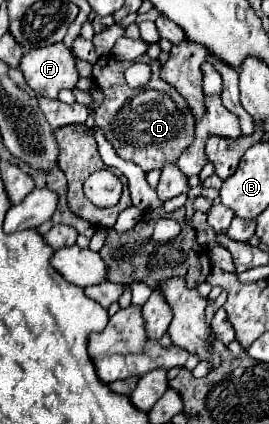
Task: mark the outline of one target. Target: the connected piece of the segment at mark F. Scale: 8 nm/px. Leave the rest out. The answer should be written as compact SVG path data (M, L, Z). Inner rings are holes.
M63 42L29 50L19 64L27 84L37 92L37 96L57 98L61 88L75 88L79 80L77 58L71 48Z

